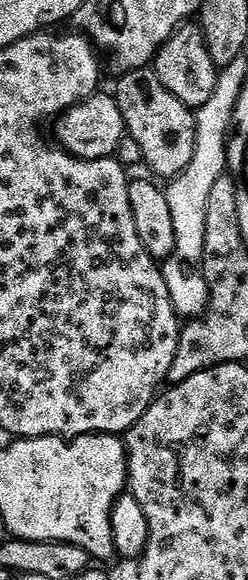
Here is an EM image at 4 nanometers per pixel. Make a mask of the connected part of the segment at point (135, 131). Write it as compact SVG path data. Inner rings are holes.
M144 69L142 71L128 71L122 76L119 88L113 91L115 99L119 102L121 117L125 117L125 125L129 138L137 141L141 145L143 163L152 171L152 176L163 181L175 179L193 161L195 152L195 111L185 106L162 84L158 79L158 74L154 69Z

